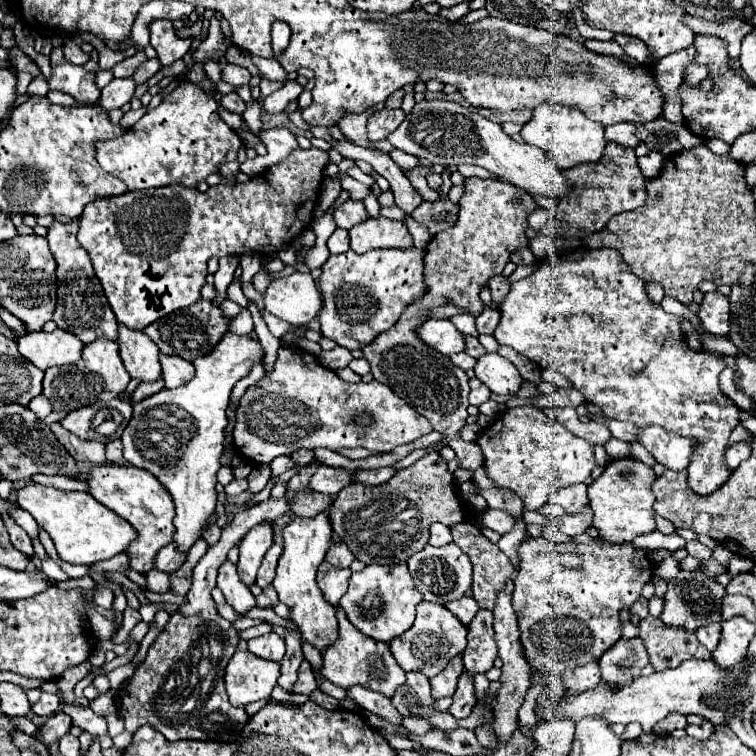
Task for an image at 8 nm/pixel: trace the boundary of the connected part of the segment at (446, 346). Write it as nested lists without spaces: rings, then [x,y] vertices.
[[[426,320],[422,326],[416,328],[416,334],[426,346],[434,348],[444,356],[464,350],[462,332],[458,332],[450,320]]]

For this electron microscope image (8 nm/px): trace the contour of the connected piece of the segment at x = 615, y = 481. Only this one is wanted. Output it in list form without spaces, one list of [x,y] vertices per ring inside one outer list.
[[[618,458],[610,460],[598,480],[588,486],[590,508],[594,510],[594,528],[598,528],[600,536],[612,544],[624,544],[634,540],[640,534],[648,534],[656,530],[654,522],[654,492],[652,484],[656,474],[650,466],[634,458]]]

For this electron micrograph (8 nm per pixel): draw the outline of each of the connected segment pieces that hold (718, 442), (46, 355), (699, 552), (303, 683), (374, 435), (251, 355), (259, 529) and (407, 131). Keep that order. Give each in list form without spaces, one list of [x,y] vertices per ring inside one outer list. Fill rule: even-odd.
[[[581,246],[575,249],[575,252],[560,255],[553,261],[544,260],[536,272],[532,272],[530,276],[512,284],[508,296],[504,298],[504,302],[500,306],[500,314],[502,314],[502,320],[494,332],[494,338],[498,340],[498,344],[506,344],[506,346],[514,348],[522,356],[536,362],[542,369],[552,368],[552,370],[560,372],[562,376],[566,376],[574,384],[574,388],[584,394],[586,402],[598,406],[606,418],[626,420],[636,426],[656,424],[678,436],[694,438],[696,446],[694,446],[694,452],[692,452],[692,458],[690,458],[690,464],[686,470],[688,470],[688,484],[696,494],[702,494],[702,496],[712,494],[730,478],[732,470],[728,470],[728,466],[726,466],[726,446],[728,446],[730,432],[738,426],[738,406],[728,396],[724,396],[718,386],[718,376],[724,370],[724,364],[718,360],[718,354],[710,354],[706,350],[700,350],[700,354],[696,354],[688,348],[688,344],[682,340],[684,332],[680,330],[680,318],[664,312],[660,304],[650,300],[650,296],[646,292],[646,282],[642,278],[638,278],[636,274],[632,274],[632,270],[626,266],[626,262],[622,260],[622,254],[618,254],[618,250],[614,250],[614,248],[591,249]]]
[[[64,330],[54,332],[28,332],[18,338],[18,352],[36,368],[46,370],[52,366],[74,364],[82,356],[82,342]]]
[[[698,540],[688,542],[688,544],[686,544],[686,550],[688,550],[690,556],[694,556],[694,558],[698,558],[698,560],[710,560],[710,558],[712,558],[712,550],[710,550],[708,546],[700,544]]]
[[[304,660],[300,670],[298,670],[298,680],[294,684],[294,694],[310,696],[314,690],[316,690],[316,680],[314,680],[314,674],[312,674],[312,666],[310,666],[308,660]]]
[[[278,348],[278,360],[276,368],[272,374],[266,374],[258,384],[250,386],[238,406],[238,422],[234,426],[234,446],[238,454],[242,454],[246,460],[254,464],[270,464],[272,458],[282,456],[282,454],[292,454],[298,448],[330,448],[334,452],[340,452],[342,448],[366,448],[370,452],[390,452],[396,446],[408,444],[412,440],[418,440],[426,434],[432,432],[432,426],[422,414],[418,414],[414,408],[410,408],[402,398],[398,398],[390,388],[386,388],[382,382],[358,382],[358,384],[348,384],[336,376],[336,372],[326,370],[314,354],[310,352],[300,352],[292,348]],[[264,394],[278,394],[282,400],[260,400]],[[360,412],[370,412],[374,416],[374,424],[364,428],[364,426],[354,426],[352,418]]]
[[[226,332],[222,342],[206,354],[206,358],[198,358],[194,362],[196,374],[186,386],[178,386],[174,390],[160,390],[158,394],[134,404],[134,414],[130,424],[122,434],[124,458],[128,464],[148,470],[158,478],[158,482],[170,492],[174,502],[174,544],[178,552],[188,556],[190,548],[202,538],[202,530],[216,508],[216,474],[222,468],[222,440],[226,420],[228,398],[234,384],[248,376],[252,366],[264,358],[264,348],[258,338],[250,334],[238,336],[234,332]],[[180,408],[190,416],[180,416]]]
[[[258,524],[252,528],[238,544],[240,558],[238,558],[238,574],[240,580],[250,588],[256,582],[256,572],[266,550],[272,546],[272,528],[270,524]]]
[[[422,100],[414,104],[412,112],[404,122],[386,138],[394,148],[412,154],[416,158],[426,158],[440,166],[460,166],[474,164],[490,170],[492,174],[504,178],[506,182],[522,188],[532,196],[566,196],[574,190],[570,180],[562,170],[536,146],[518,144],[502,132],[502,126],[486,120],[480,114],[472,114],[468,108],[446,102],[446,100]]]

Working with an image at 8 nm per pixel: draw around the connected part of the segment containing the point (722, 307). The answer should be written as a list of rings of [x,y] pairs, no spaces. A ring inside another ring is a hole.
[[[710,292],[704,296],[696,316],[708,334],[728,336],[728,330],[730,330],[730,306],[728,304],[730,304],[728,298],[720,292]]]

